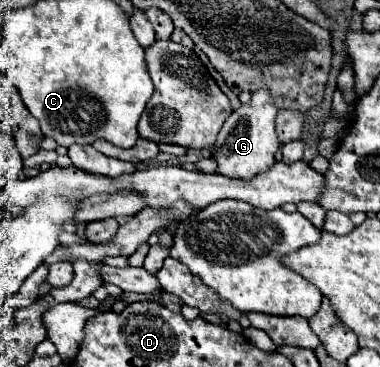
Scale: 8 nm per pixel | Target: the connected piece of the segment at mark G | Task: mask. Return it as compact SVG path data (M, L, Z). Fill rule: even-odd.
M266 90L254 92L250 104L242 104L238 110L234 110L224 122L214 142L212 158L218 166L216 172L232 180L252 180L258 174L266 172L276 162L274 154L280 148L274 132L276 114L278 114L278 108L272 104L272 98L270 94L266 94Z

